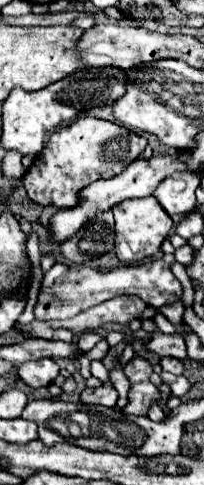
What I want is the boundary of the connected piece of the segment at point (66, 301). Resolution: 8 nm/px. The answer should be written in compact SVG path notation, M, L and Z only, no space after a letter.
M164 254L153 261L145 261L139 265L129 265L121 267L109 273L99 273L89 267L67 267L61 263L55 263L43 277L43 285L37 297L35 305L35 319L41 321L51 321L51 319L71 319L79 315L79 311L85 311L93 305L99 305L107 299L113 299L117 295L139 295L143 301L155 307L171 305L181 299L183 287L179 279L173 275L171 265L175 257L173 254Z

